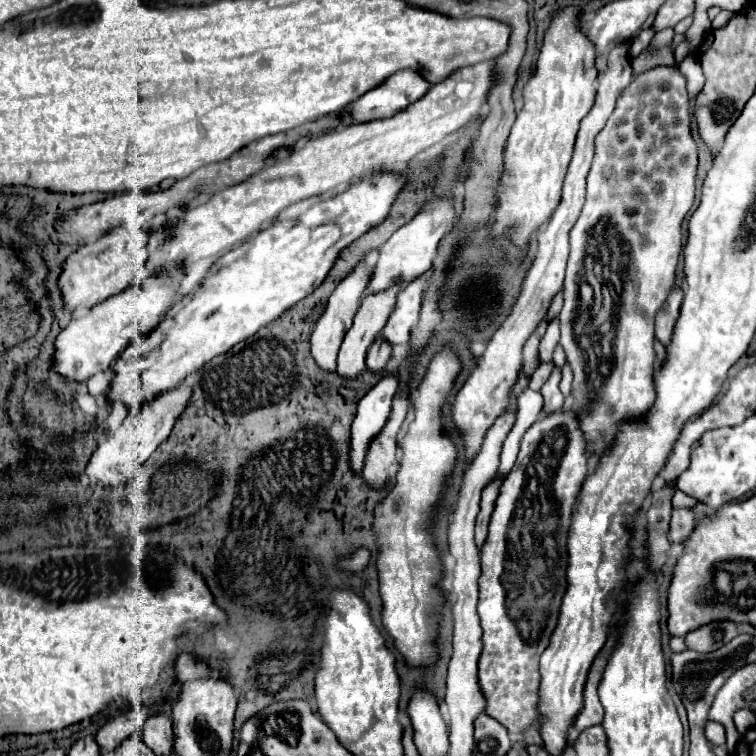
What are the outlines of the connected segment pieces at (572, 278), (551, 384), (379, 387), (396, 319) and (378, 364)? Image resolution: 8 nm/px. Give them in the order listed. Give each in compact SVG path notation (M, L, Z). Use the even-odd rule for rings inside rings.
M660 66L632 78L612 118L596 136L596 156L588 174L586 204L570 234L570 260L564 280L564 306L560 312L560 344L574 372L574 410L580 414L580 426L592 442L590 450L596 456L600 448L594 444L600 436L606 440L602 448L608 448L616 434L616 426L626 418L638 418L648 412L656 398L652 384L656 358L652 346L654 314L674 286L674 270L682 246L680 224L694 202L696 154L698 148L688 126L686 80L670 66ZM604 216L610 218L630 248L628 270L622 276L622 306L612 330L598 328L590 334L576 334L572 312L578 306L578 272L582 270L588 246L586 236Z
M554 366L554 370L552 370L550 378L546 380L546 384L544 384L544 386L542 386L542 390L540 390L540 392L542 392L542 396L544 396L544 410L542 410L542 416L544 416L544 414L550 414L550 412L560 410L560 408L562 408L562 404L564 404L564 396L562 396L562 392L560 392L560 388L558 388L560 378L562 378L560 368L558 368L558 366Z
M390 366L390 370L378 380L378 384L374 384L366 392L364 400L358 402L358 412L352 424L352 456L350 456L352 470L356 472L362 470L366 446L386 424L396 388L398 388L398 368Z
M422 274L416 280L412 280L406 288L400 290L396 308L382 330L382 338L388 340L392 346L406 344L410 340L410 330L418 322L422 292L426 284L428 284L428 274Z
M382 338L374 340L374 344L368 348L368 354L366 354L366 368L368 370L384 370L386 362L390 360L390 354L392 354L392 346L382 342Z

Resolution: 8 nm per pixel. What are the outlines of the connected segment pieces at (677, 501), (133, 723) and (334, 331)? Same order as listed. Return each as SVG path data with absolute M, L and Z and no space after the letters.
M680 490L674 494L672 502L674 502L674 504L672 504L674 508L694 508L694 506L698 504L698 500L690 498L688 494L684 494L684 492L680 492Z
M140 706L130 708L130 712L126 716L118 716L114 720L110 720L104 728L100 728L100 732L96 734L98 746L102 748L102 752L116 750L126 738L142 732L144 720L146 720L144 708L140 708Z
M358 262L356 268L336 286L336 290L332 292L330 300L328 300L328 306L322 314L322 318L318 320L314 332L312 332L310 338L310 350L314 360L320 364L320 368L324 370L336 370L336 356L338 356L338 350L340 350L340 344L346 336L346 332L350 330L352 326L352 320L354 320L354 314L360 306L360 300L362 296L366 294L366 288L370 284L370 272L368 272L368 266L366 262Z

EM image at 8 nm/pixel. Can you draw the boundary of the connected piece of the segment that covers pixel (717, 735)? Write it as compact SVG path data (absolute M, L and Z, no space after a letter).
M708 722L706 724L706 738L712 742L712 744L716 744L716 746L720 746L720 744L724 744L726 742L726 730L724 730L724 726L720 724L720 722Z

